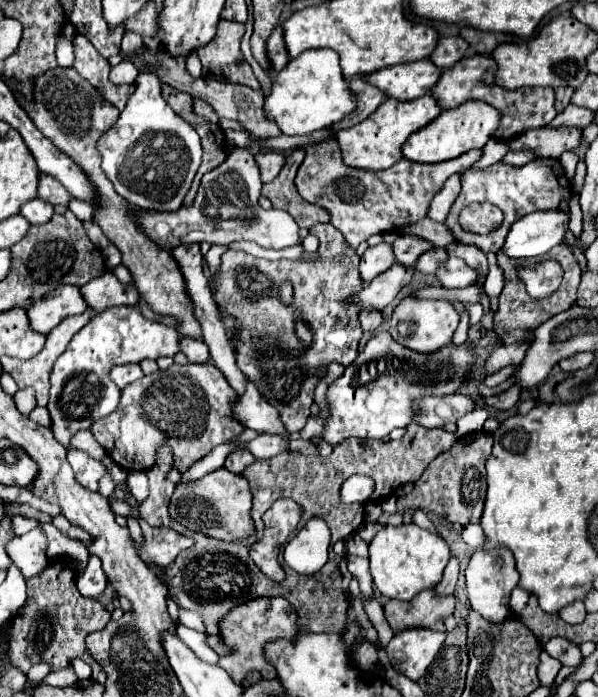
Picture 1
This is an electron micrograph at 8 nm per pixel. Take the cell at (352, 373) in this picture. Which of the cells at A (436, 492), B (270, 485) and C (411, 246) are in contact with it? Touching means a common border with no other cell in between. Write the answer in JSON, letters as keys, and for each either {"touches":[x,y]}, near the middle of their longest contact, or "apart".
{"A":"apart","B":{"touches":[359,437]},"C":"apart"}

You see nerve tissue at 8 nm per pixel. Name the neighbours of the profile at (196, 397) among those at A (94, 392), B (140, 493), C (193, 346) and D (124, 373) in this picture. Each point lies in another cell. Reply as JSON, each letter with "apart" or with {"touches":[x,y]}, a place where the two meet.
{"A":{"touches":[110,413]},"B":{"touches":[137,471]},"C":{"touches":[197,362]},"D":{"touches":[133,382]}}

